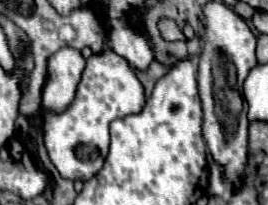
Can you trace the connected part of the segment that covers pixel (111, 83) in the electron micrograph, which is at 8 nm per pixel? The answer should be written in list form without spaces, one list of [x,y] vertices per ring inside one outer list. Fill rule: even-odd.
[[[108,49],[92,55],[70,109],[66,113],[52,113],[44,117],[44,143],[60,175],[72,181],[92,179],[102,169],[108,155],[110,123],[118,117],[140,113],[144,105],[144,87],[124,57]]]

